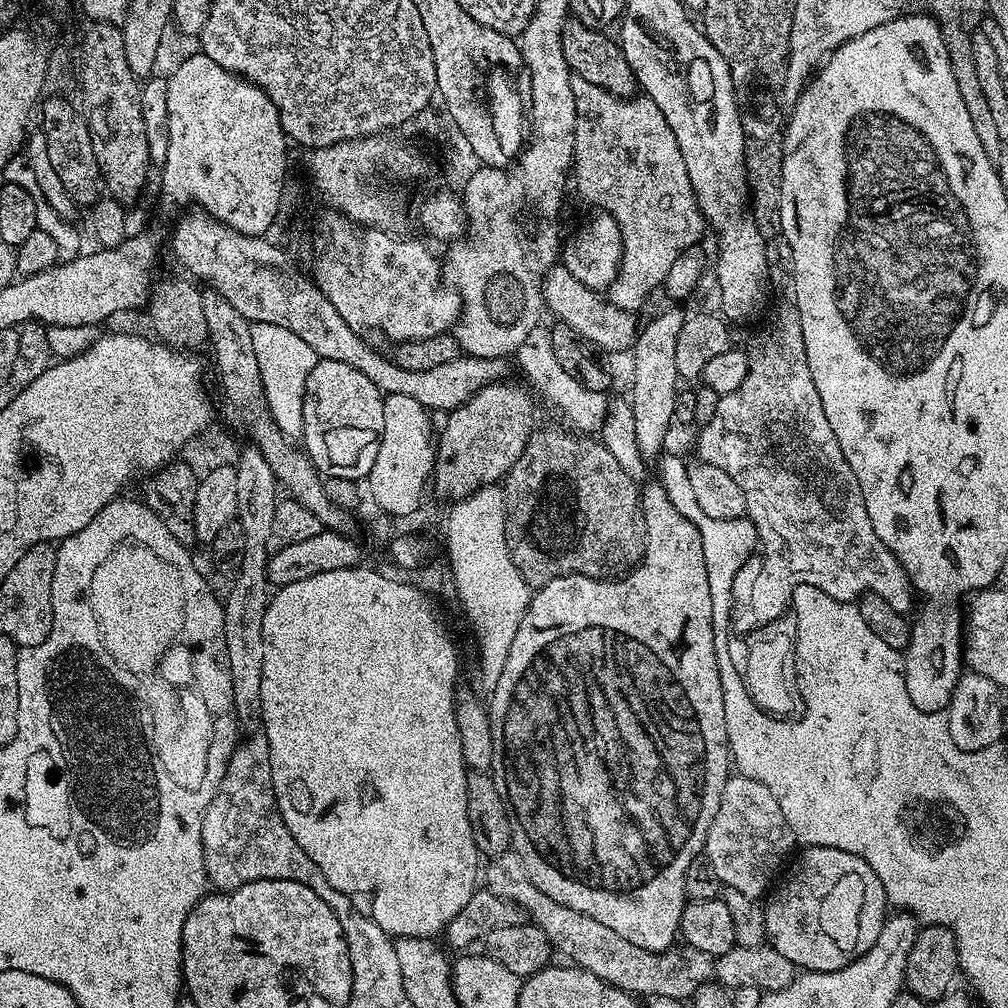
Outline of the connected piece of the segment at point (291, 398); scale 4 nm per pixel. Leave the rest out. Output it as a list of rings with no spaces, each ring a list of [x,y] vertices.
[[[270,322],[252,324],[254,350],[258,352],[260,373],[264,382],[264,393],[268,399],[268,406],[272,409],[272,417],[277,426],[289,438],[296,438],[303,433],[304,419],[302,418],[302,402],[306,390],[306,378],[310,370],[314,370],[317,357],[298,334],[288,328],[274,326]]]

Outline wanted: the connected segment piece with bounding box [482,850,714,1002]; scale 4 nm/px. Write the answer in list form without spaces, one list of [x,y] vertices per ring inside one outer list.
[[[514,850],[503,852],[500,856],[491,857],[482,872],[482,880],[487,891],[498,894],[498,898],[506,898],[506,902],[514,902],[531,923],[546,934],[553,949],[565,956],[565,961],[575,967],[594,974],[602,982],[612,988],[620,988],[640,998],[663,996],[687,1001],[698,990],[700,984],[713,979],[714,964],[709,956],[698,950],[684,946],[673,946],[664,952],[642,950],[642,946],[634,946],[634,942],[626,942],[614,930],[602,926],[590,914],[582,914],[582,910],[570,910],[570,906],[562,906],[562,902],[554,902],[543,890],[538,890],[522,862],[522,858]]]

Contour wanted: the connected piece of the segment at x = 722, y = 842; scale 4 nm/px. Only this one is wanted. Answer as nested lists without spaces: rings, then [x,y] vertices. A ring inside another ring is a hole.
[[[729,775],[703,850],[721,885],[733,887],[746,896],[762,897],[764,891],[767,893],[773,887],[776,871],[785,867],[784,859],[791,854],[792,844],[792,831],[786,818],[782,818],[782,806],[774,802],[774,794],[754,778]]]

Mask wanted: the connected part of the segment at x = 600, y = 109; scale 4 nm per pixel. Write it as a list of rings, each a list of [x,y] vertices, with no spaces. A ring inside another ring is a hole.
[[[573,75],[574,106],[576,107],[576,133],[574,134],[574,184],[597,209],[612,215],[621,230],[622,254],[620,269],[606,289],[607,299],[614,306],[635,311],[648,300],[648,295],[664,283],[670,266],[674,266],[678,254],[690,246],[701,243],[700,235],[706,232],[706,221],[700,212],[696,195],[686,174],[686,162],[682,162],[682,150],[678,150],[678,138],[666,122],[662,110],[654,106],[647,96],[625,98],[586,82]]]

